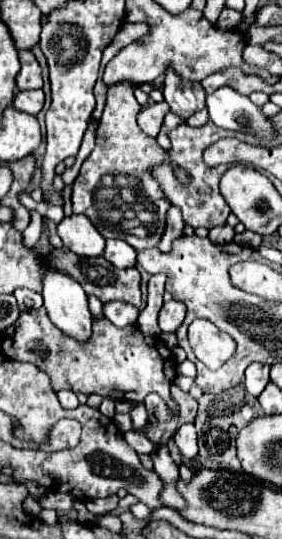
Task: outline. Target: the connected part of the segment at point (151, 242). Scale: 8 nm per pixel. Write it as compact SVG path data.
M128 80L108 86L106 108L104 108L104 114L102 114L98 130L96 130L96 148L84 160L82 170L80 170L78 178L74 180L72 206L74 206L74 214L86 214L104 238L118 238L118 240L128 242L136 250L144 250L144 248L152 248L160 242L164 226L166 226L166 210L170 208L170 202L164 198L164 192L160 190L158 182L152 180L152 176L148 174L150 166L164 162L166 156L164 156L164 150L156 144L156 140L152 136L144 134L136 122L140 104L134 98L134 90L136 90L136 86Z

